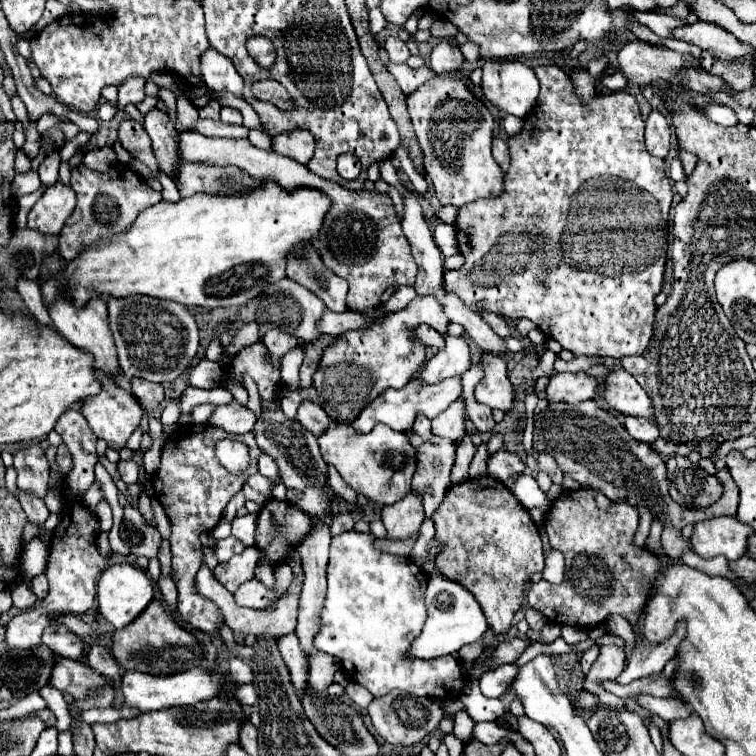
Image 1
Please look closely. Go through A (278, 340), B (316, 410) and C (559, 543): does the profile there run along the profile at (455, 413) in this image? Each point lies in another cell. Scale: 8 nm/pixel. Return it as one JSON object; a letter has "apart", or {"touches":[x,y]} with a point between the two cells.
{"A":"apart","B":"apart","C":"apart"}

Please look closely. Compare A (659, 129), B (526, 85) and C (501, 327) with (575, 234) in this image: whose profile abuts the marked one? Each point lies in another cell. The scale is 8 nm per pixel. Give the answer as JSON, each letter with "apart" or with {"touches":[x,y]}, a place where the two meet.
{"A":{"touches":[646,147]},"B":{"touches":[538,93]},"C":{"touches":[496,314]}}

